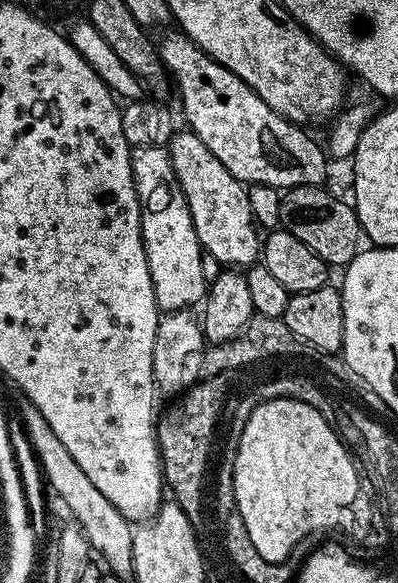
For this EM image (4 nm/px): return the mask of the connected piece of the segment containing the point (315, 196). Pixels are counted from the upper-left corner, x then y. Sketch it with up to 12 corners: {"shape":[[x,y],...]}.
{"shape":[[326,187],[285,190],[281,228],[327,266],[360,252],[353,204]]}

